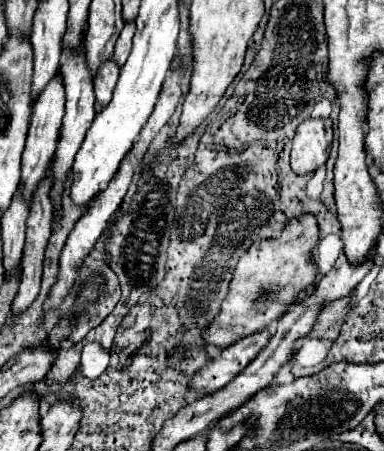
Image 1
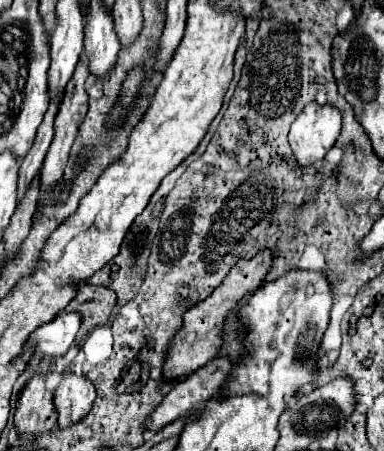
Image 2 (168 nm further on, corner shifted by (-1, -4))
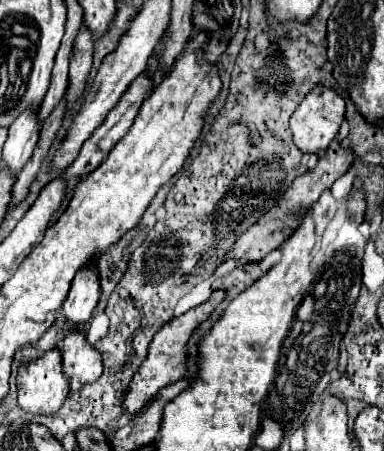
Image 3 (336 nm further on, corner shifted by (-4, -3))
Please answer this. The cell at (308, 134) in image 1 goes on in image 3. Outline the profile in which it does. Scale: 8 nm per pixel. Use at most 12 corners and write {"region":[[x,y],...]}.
{"region":[[316,85],[290,117],[294,145],[326,151],[344,121],[344,99]]}

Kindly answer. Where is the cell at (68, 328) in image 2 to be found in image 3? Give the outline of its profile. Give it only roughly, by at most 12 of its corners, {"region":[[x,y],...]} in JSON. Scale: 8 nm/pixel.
{"region":[[90,263],[72,281],[62,313],[82,325],[100,299],[100,273]]}

